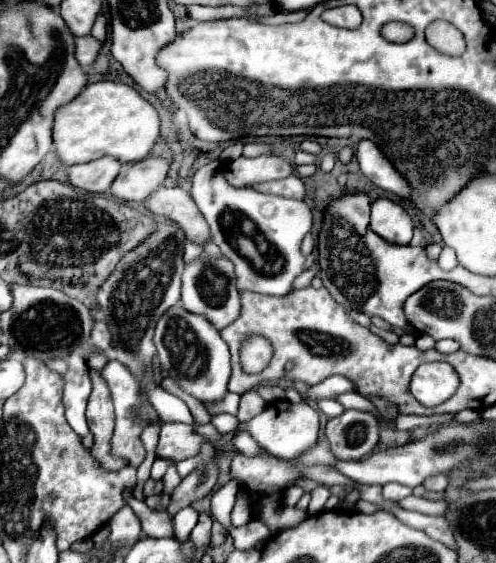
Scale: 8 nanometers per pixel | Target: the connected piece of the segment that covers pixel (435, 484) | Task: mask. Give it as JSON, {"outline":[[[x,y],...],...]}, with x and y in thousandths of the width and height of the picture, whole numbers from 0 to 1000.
{"outline":[[[873,844],[873,851],[861,851],[853,858],[861,872],[897,872],[901,869],[901,847],[897,844]]]}

